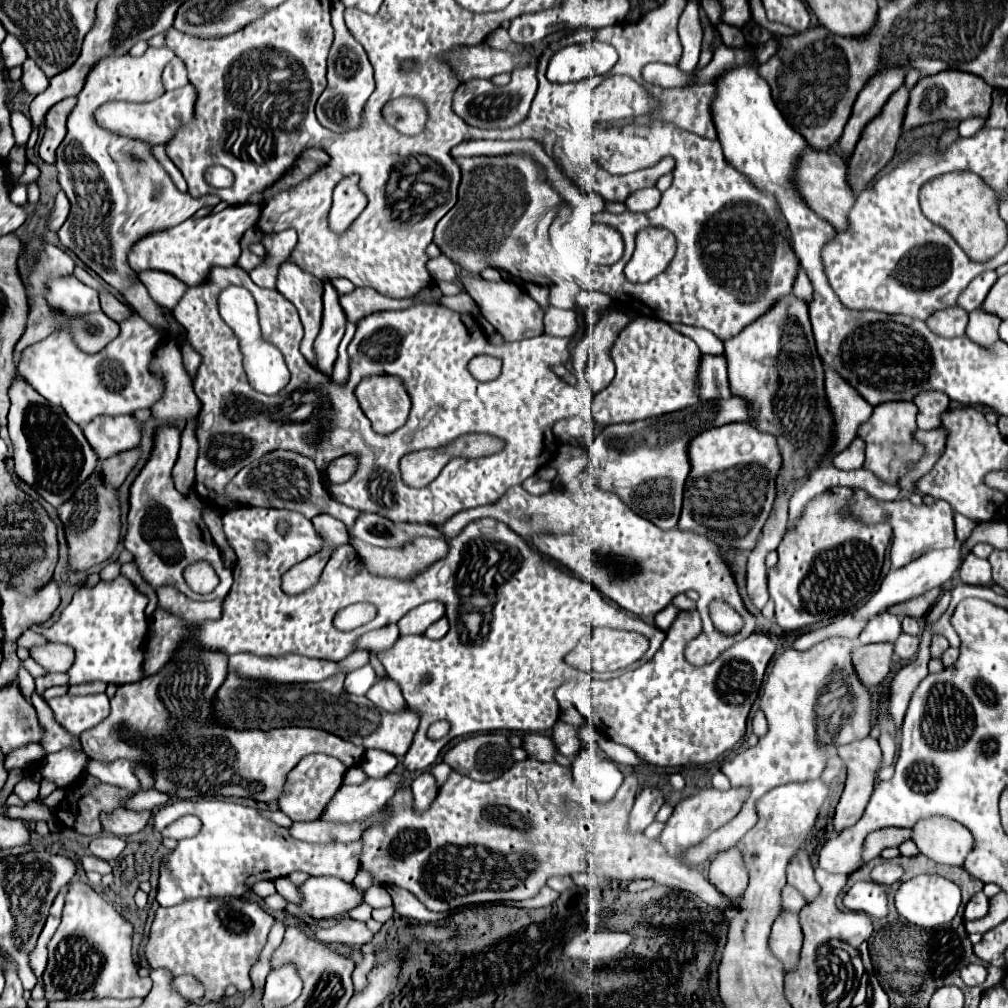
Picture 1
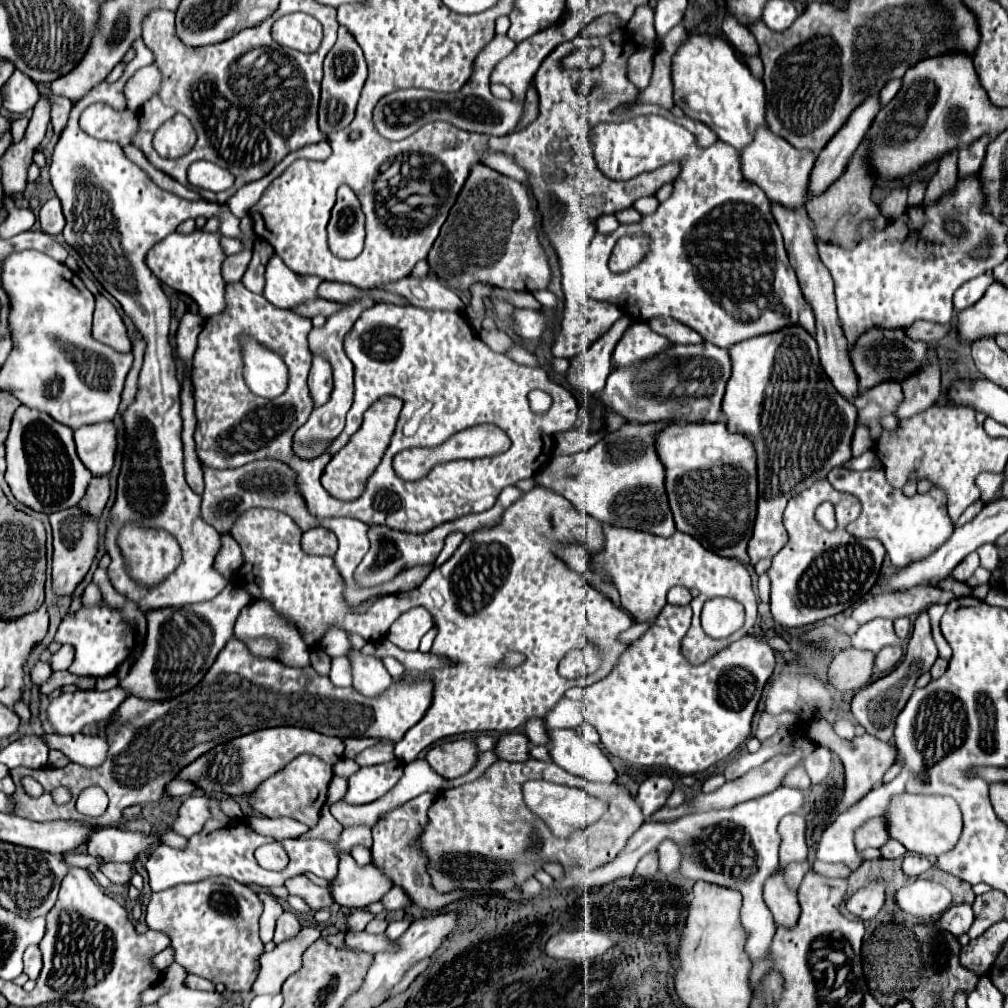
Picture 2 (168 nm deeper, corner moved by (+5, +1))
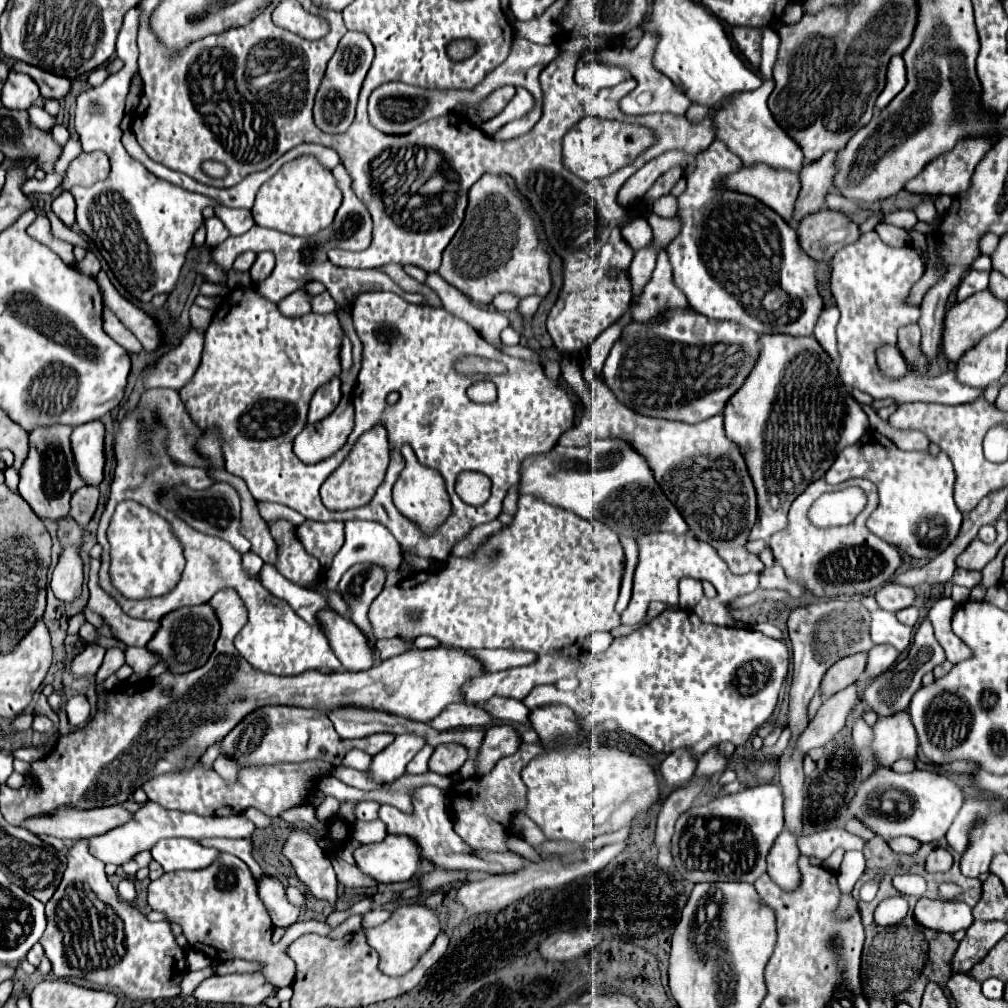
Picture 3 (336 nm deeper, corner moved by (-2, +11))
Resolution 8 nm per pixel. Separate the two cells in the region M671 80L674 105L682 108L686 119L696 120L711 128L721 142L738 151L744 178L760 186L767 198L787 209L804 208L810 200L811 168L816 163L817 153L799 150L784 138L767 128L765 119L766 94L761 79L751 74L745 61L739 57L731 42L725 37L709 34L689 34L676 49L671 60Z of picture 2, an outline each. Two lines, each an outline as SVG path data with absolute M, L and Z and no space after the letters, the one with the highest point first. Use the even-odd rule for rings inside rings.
M689 34L672 57L671 80L674 105L682 108L685 118L706 124L736 151L752 142L757 129L767 127L763 81L751 74L724 36Z
M767 127L759 128L750 144L738 151L744 178L760 186L767 198L787 209L804 208L810 200L811 168L816 163L817 153L799 150L784 138L773 134Z

